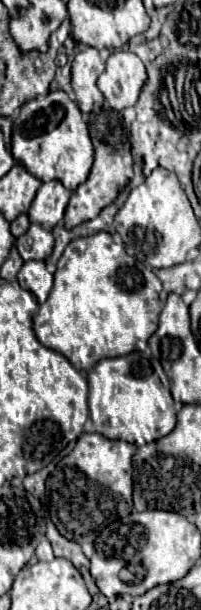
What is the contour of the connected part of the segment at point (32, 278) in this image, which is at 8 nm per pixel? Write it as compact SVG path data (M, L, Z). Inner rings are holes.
M33 260L25 262L23 268L19 270L17 278L19 278L21 288L25 288L25 290L35 294L39 304L43 304L47 300L49 290L53 286L53 276L47 272L45 262L41 262L41 260L39 262L33 262Z

